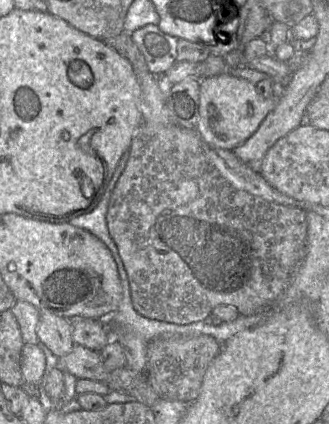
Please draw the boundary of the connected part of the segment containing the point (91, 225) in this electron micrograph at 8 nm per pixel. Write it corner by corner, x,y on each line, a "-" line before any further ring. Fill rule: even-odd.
105,190
101,200
91,212
80,215
69,223
90,232
107,246
116,262
122,288
128,288
127,272
119,256
118,248
110,236
107,227
106,214
111,194
112,191

